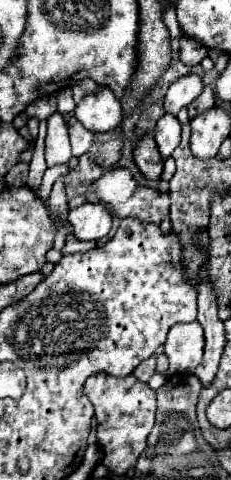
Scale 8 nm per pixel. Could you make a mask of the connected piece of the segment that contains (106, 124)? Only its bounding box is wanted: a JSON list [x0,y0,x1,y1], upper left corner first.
[77,88,123,132]

